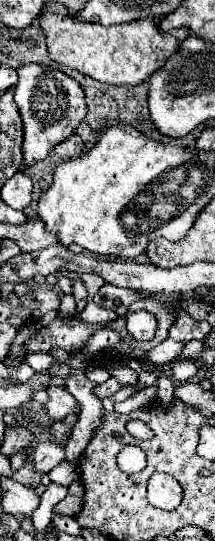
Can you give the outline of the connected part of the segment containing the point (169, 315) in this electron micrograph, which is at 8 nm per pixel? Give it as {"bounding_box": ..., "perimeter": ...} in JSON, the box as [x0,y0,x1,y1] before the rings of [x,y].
{"bounding_box":[129,300,175,340],"perimeter":[[[139,300],[129,306],[129,312],[137,312],[137,310],[147,310],[157,318],[157,332],[155,332],[153,340],[165,340],[167,330],[171,326],[171,322],[175,320],[173,306],[167,302],[157,302],[157,300]]]}

